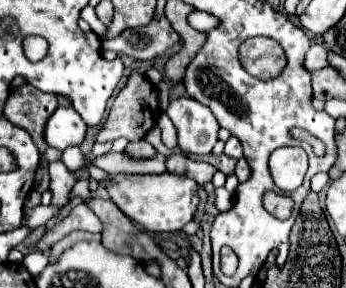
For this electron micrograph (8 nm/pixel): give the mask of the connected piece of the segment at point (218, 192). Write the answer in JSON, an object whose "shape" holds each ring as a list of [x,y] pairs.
{"shape":[[[220,187],[215,190],[215,205],[220,213],[225,212],[233,206],[233,194],[227,192],[225,187]]]}

